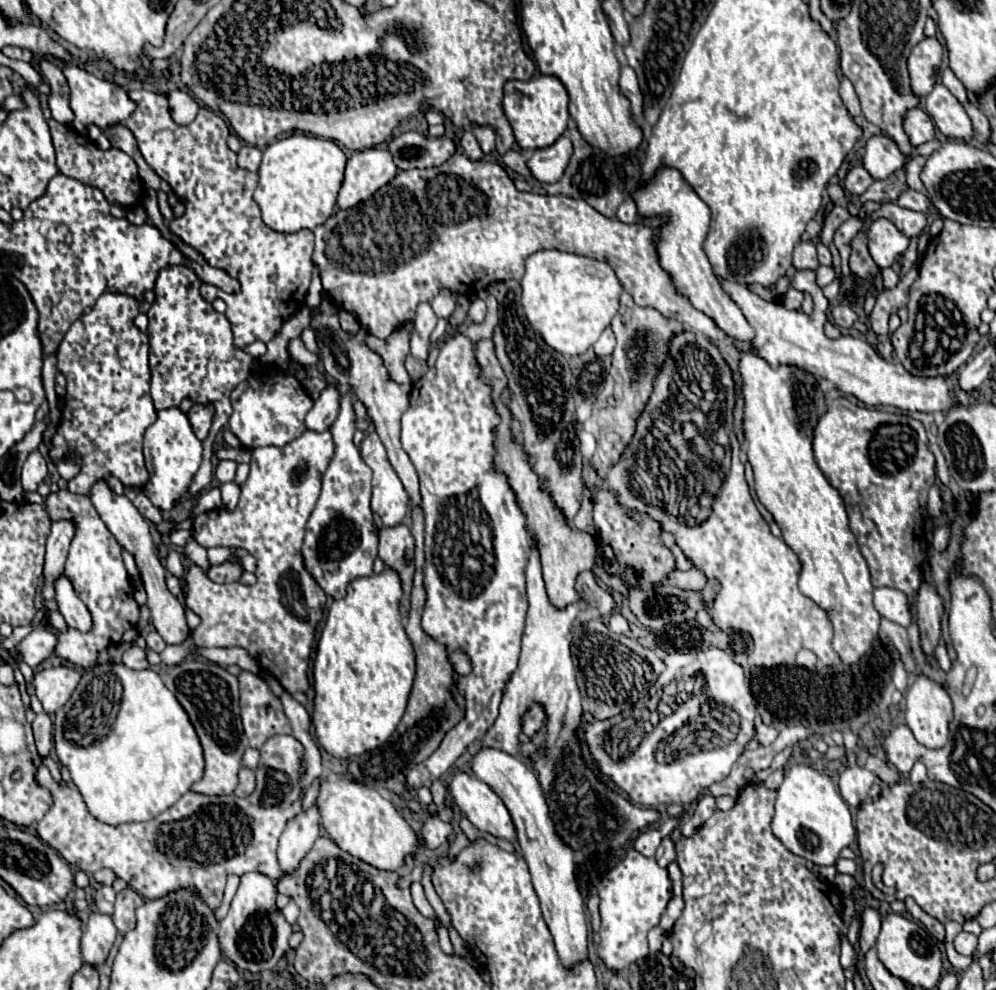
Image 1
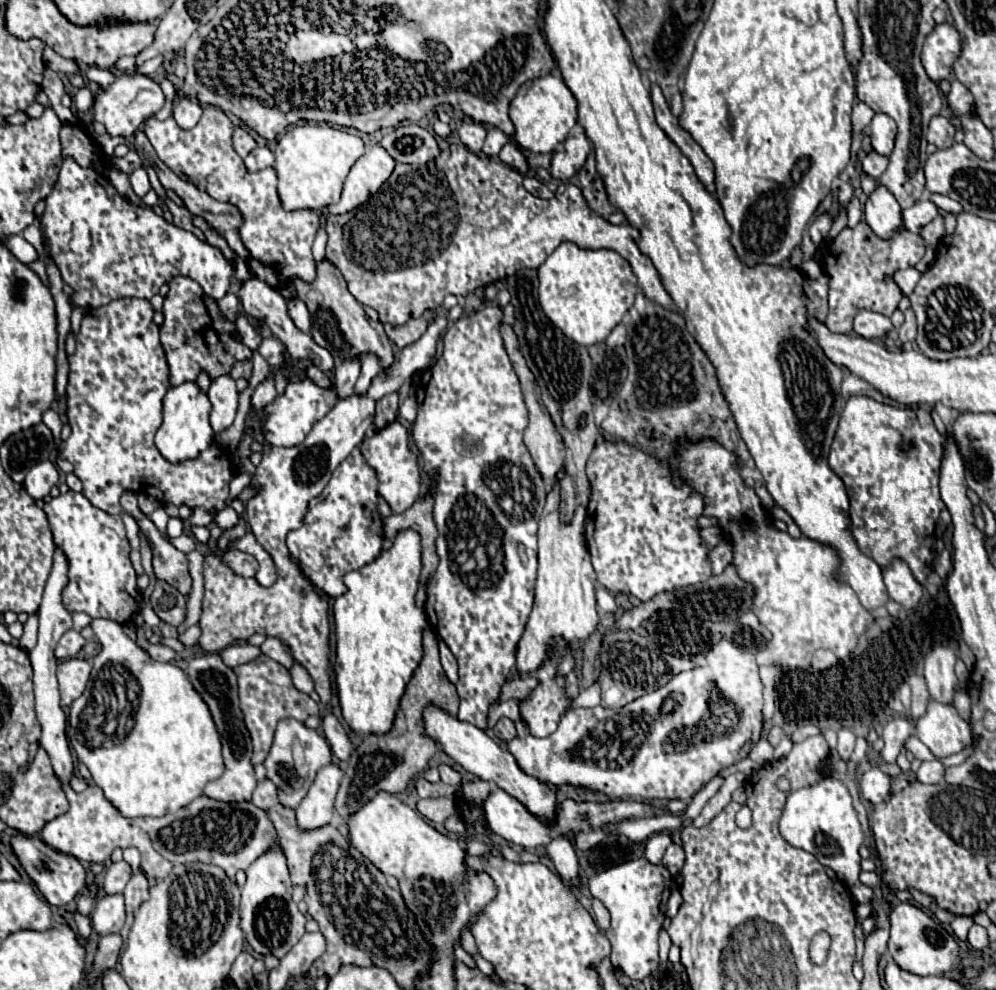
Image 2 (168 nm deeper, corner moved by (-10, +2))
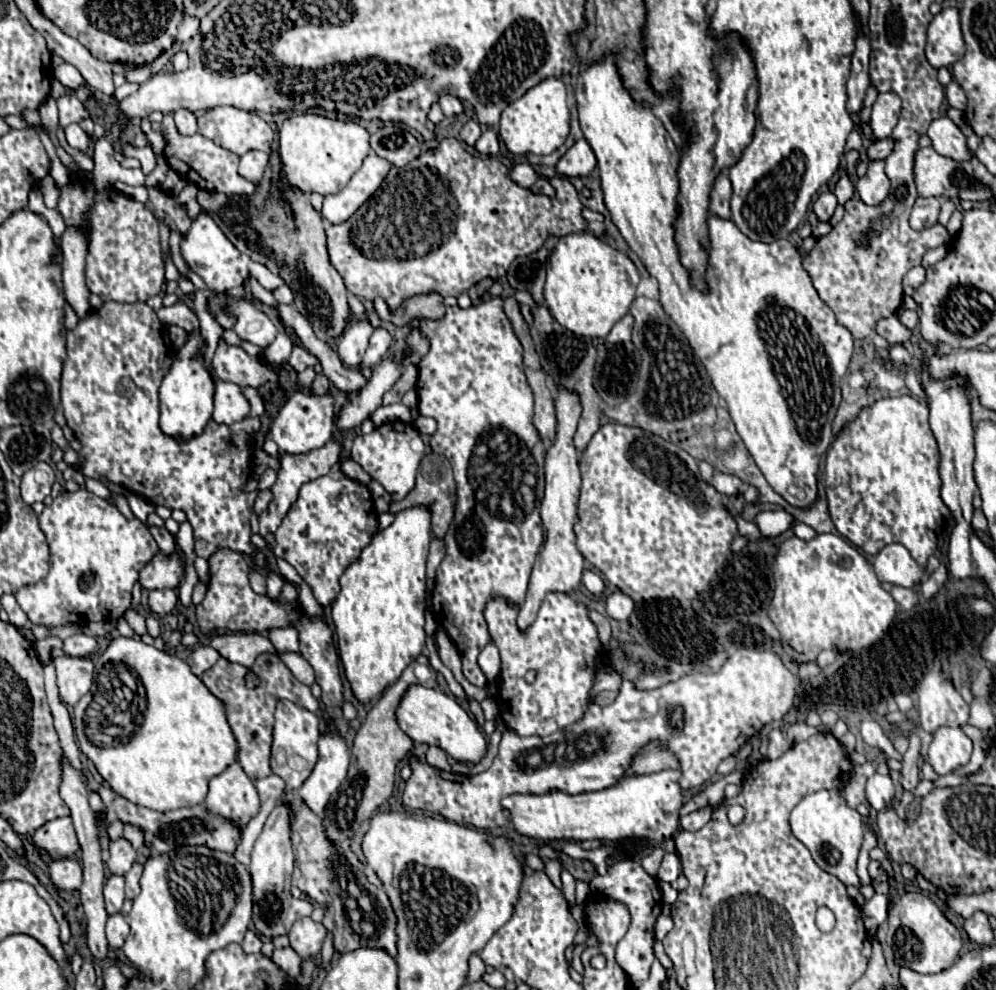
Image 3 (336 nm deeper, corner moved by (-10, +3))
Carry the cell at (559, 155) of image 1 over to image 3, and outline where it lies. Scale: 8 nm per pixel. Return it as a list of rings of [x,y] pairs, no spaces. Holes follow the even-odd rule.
[[[581,137],[567,149],[567,153],[559,159],[555,169],[563,177],[585,177],[593,171],[595,165],[597,165],[595,153],[587,139]]]

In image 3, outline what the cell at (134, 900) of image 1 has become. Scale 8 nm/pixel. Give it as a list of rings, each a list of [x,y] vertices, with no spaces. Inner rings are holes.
[[[135,863],[131,867],[131,871],[125,875],[125,895],[127,895],[127,899],[135,899],[139,895],[139,879],[141,879],[141,873],[143,873],[143,865]]]

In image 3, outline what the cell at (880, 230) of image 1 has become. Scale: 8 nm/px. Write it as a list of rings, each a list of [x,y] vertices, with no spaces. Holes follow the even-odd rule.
[[[883,161],[869,163],[867,175],[855,183],[855,191],[865,205],[881,205],[887,199],[889,177],[883,171]]]

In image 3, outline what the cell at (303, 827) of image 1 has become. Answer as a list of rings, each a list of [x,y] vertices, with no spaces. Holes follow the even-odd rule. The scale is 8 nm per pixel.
[[[331,729],[319,739],[319,761],[309,779],[297,791],[313,813],[323,813],[329,797],[339,789],[347,775],[349,749],[337,729]]]

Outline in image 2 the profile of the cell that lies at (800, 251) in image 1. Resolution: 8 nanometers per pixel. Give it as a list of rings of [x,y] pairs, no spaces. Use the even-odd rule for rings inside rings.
[[[819,214],[819,216],[813,220],[813,224],[809,226],[809,234],[811,234],[811,238],[813,238],[815,244],[821,244],[821,242],[825,240],[831,224],[833,224],[833,218],[831,218],[829,214]]]

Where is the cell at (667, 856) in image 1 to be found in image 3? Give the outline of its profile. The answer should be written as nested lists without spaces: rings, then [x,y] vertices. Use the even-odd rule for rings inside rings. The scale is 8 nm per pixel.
[[[665,853],[657,877],[659,877],[661,881],[671,883],[671,881],[675,881],[675,879],[681,875],[681,871],[683,871],[683,865],[681,865],[679,855],[677,855],[677,853]]]

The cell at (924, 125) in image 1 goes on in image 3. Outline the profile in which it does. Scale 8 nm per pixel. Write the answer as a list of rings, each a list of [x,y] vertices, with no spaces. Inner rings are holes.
[[[947,117],[935,119],[929,125],[927,135],[933,141],[933,149],[937,153],[947,155],[947,157],[957,159],[957,161],[963,161],[963,159],[971,157],[971,153],[967,151],[965,135],[959,131],[959,127],[951,119],[947,119]]]

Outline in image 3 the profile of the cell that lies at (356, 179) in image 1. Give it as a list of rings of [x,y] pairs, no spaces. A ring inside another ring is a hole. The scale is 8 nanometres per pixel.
[[[369,153],[359,171],[345,185],[345,189],[325,197],[321,215],[331,223],[347,221],[377,191],[389,169],[389,161],[383,161],[383,157]]]

